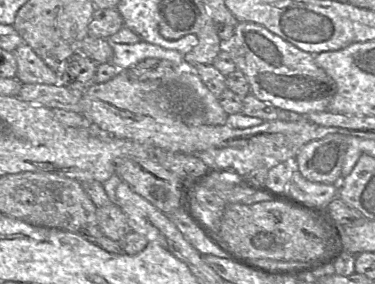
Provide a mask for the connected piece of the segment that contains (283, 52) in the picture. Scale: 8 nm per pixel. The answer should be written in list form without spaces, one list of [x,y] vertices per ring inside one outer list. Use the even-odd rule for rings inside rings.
[[[237,22],[232,38],[224,42],[224,48],[250,84],[251,94],[274,107],[296,112],[300,115],[326,111],[337,91],[334,80],[315,61],[314,55],[302,51],[290,42],[254,22]]]

